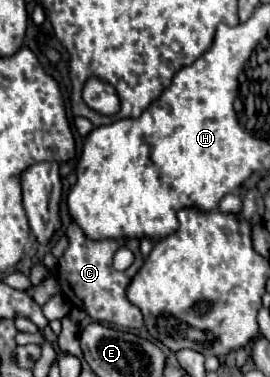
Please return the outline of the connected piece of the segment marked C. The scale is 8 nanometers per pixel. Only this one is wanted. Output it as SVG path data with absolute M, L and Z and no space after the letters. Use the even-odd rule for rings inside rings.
M75 222L67 228L67 236L69 236L69 248L59 258L59 283L63 284L64 280L67 280L69 288L75 292L75 296L81 300L83 308L87 310L87 314L93 320L109 322L109 324L115 324L115 326L121 326L121 328L141 328L143 326L143 314L125 296L125 290L131 284L131 278L143 266L143 256L139 252L139 238L131 238L131 240L115 240L115 238L91 240L91 238L85 236L85 232ZM121 246L127 246L135 254L135 262L125 272L117 272L111 266L111 258Z

